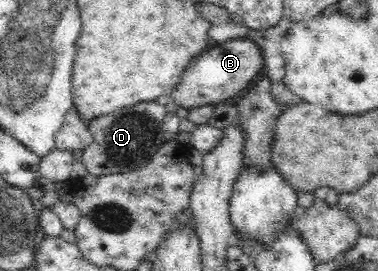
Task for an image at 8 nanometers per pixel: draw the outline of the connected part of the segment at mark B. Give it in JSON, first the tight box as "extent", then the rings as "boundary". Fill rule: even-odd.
{"extent":[171,40,262,109],"boundary":[[[229,40],[214,44],[188,64],[187,70],[180,76],[179,84],[172,90],[171,100],[186,109],[223,104],[229,98],[242,94],[250,85],[249,81],[262,71],[260,48],[252,40]]]}

